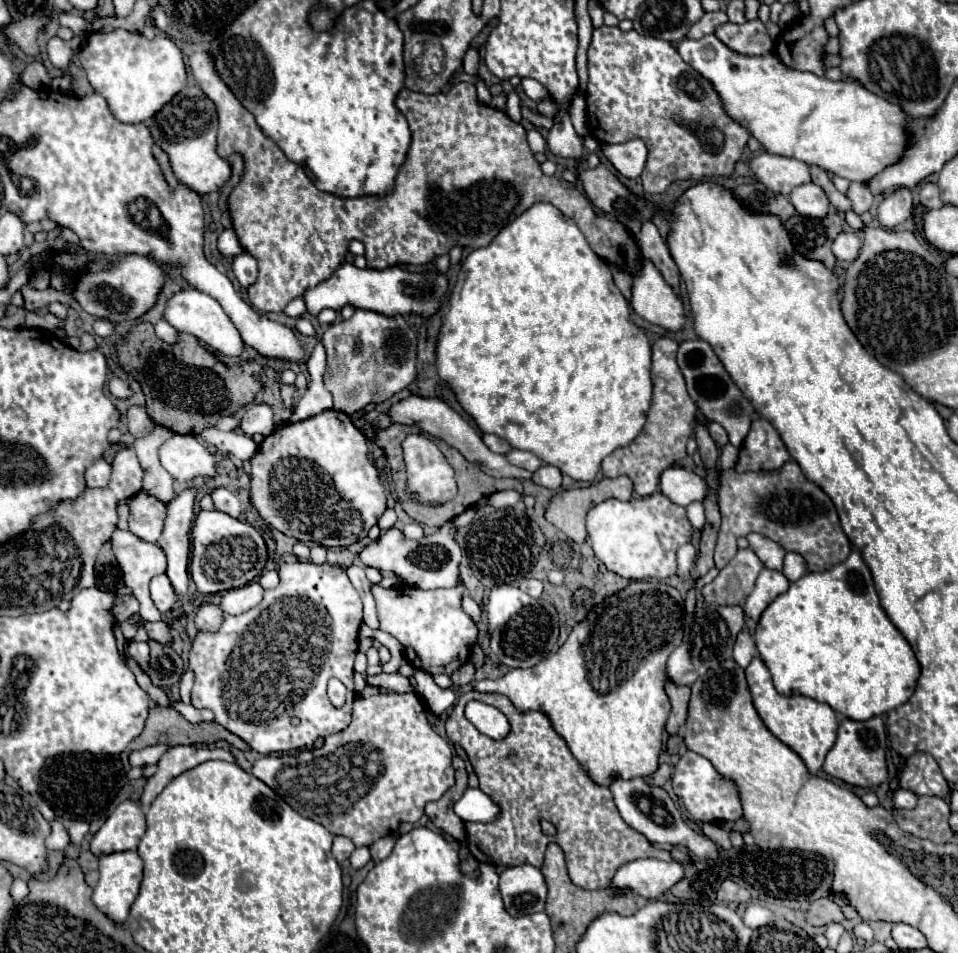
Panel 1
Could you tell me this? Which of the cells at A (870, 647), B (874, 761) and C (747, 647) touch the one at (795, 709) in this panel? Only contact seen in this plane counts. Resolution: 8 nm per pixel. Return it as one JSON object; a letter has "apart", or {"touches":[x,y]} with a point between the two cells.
{"A":{"touches":[794,694]},"B":{"touches":[829,749]},"C":{"touches":[750,661]}}

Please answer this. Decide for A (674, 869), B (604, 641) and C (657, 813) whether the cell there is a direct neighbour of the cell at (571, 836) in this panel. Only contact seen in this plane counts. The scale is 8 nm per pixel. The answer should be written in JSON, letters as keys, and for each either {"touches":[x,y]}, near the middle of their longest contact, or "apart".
{"A":{"touches":[638,859]},"B":{"touches":[552,727]},"C":{"touches":[624,820]}}

